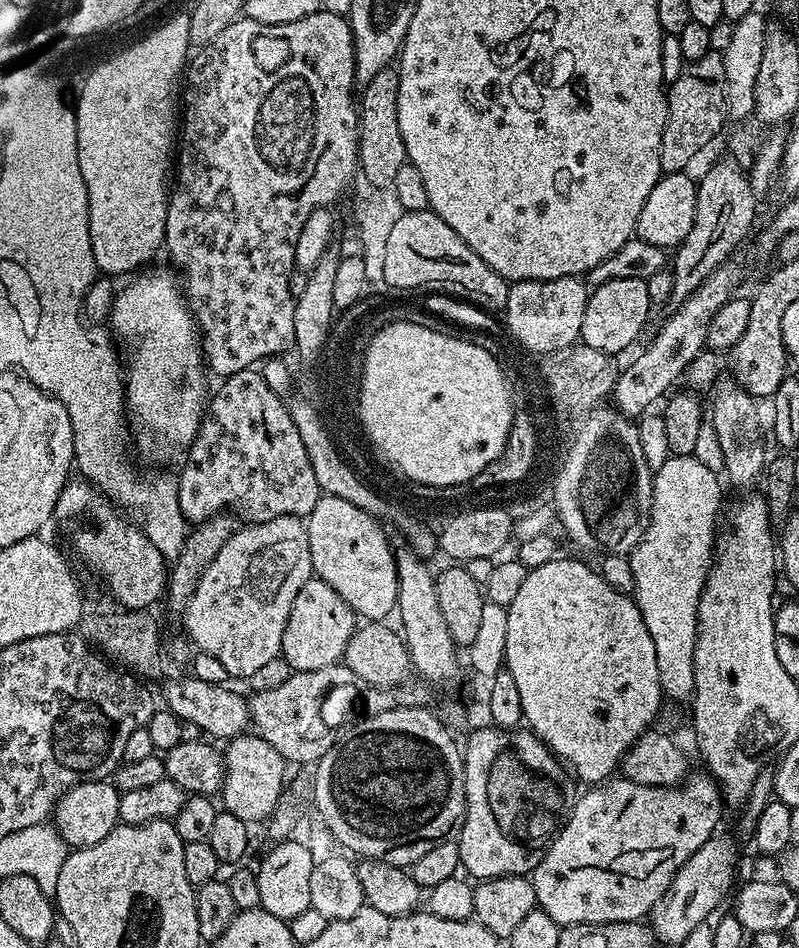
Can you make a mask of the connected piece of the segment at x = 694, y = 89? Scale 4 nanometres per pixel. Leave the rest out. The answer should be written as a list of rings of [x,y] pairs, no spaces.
[[[719,51],[706,53],[702,58],[685,63],[684,72],[672,84],[667,85],[668,113],[660,147],[660,170],[682,172],[688,163],[719,134],[724,120],[729,119],[726,94],[726,66]]]

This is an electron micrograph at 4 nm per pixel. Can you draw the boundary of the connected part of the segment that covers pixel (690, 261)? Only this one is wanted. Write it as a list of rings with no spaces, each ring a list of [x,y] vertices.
[[[724,160],[716,164],[704,177],[699,177],[696,185],[696,209],[694,210],[694,226],[690,226],[690,234],[674,249],[670,260],[670,270],[674,274],[674,290],[671,303],[680,304],[713,270],[733,255],[744,235],[756,218],[757,193],[752,190],[752,182],[747,171],[744,172],[732,160]]]

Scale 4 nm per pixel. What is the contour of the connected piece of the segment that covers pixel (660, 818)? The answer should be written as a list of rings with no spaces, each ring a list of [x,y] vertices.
[[[693,771],[679,786],[670,788],[651,788],[623,778],[589,787],[573,808],[571,805],[542,862],[530,874],[538,907],[562,926],[643,921],[662,894],[666,894],[676,871],[719,829],[716,827],[722,809],[720,785],[707,771],[699,771]]]

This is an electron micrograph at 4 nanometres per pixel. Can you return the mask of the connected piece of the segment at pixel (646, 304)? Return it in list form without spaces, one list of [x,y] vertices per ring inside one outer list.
[[[618,278],[602,286],[592,288],[588,297],[586,314],[582,318],[580,340],[595,350],[619,354],[640,336],[644,323],[648,320],[648,308],[653,307],[646,290],[646,280],[638,278]]]

